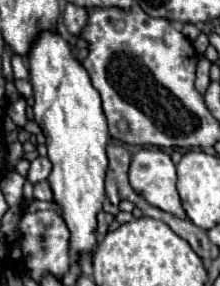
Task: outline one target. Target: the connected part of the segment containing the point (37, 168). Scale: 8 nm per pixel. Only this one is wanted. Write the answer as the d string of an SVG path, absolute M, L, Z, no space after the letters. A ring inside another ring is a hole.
M38 156L36 160L32 160L32 164L30 164L30 172L28 172L26 178L28 178L32 184L36 184L36 182L42 182L42 180L48 180L50 170L52 170L50 160Z

